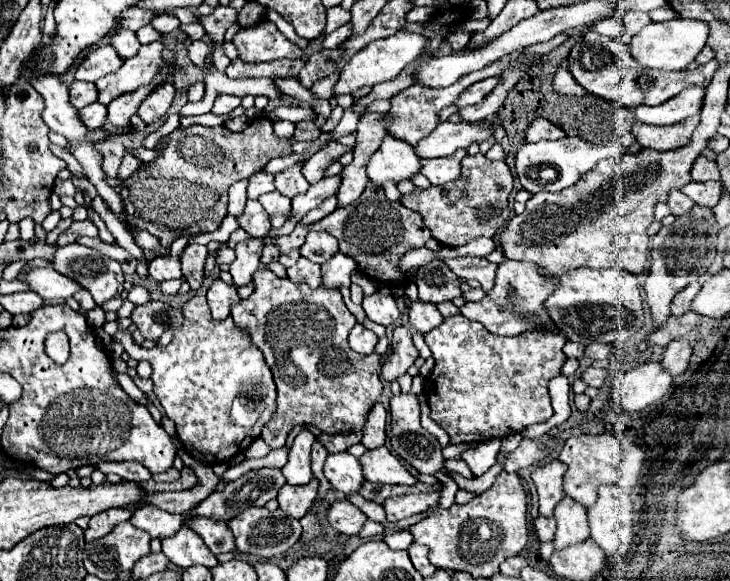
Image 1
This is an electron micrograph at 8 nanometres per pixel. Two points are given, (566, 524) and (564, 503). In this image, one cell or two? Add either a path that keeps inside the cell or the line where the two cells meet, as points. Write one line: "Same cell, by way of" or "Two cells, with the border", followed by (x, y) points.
Same cell, by way of (565, 514)

